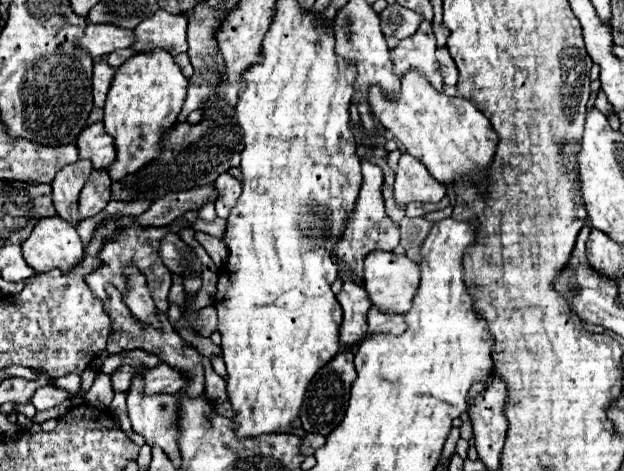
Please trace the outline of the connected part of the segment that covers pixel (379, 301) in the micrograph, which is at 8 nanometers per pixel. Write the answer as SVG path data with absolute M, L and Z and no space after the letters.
M374 250L366 256L364 266L366 266L364 268L364 284L368 284L368 296L370 296L372 304L384 314L408 312L408 308L412 306L412 296L420 282L420 272L418 272L416 264L402 254Z

